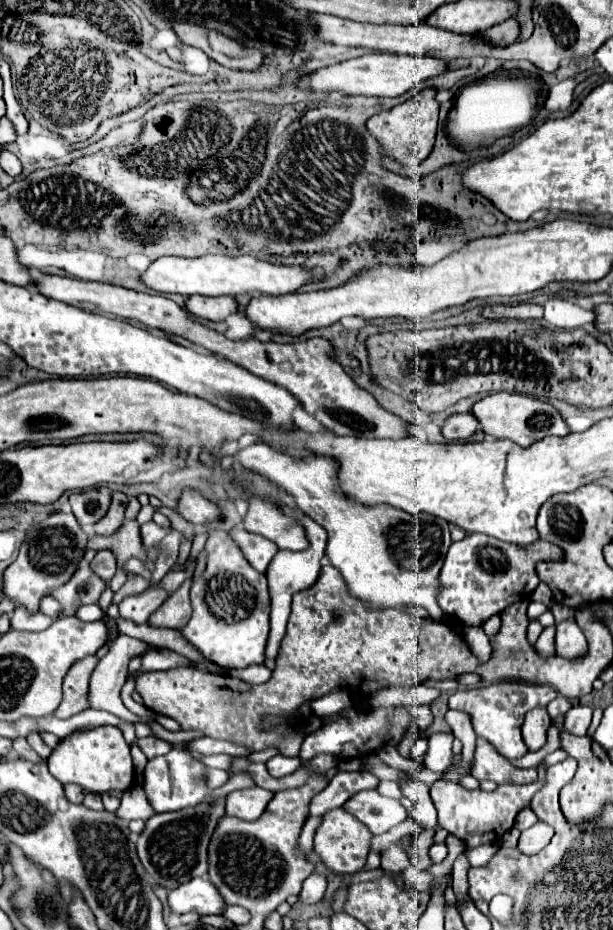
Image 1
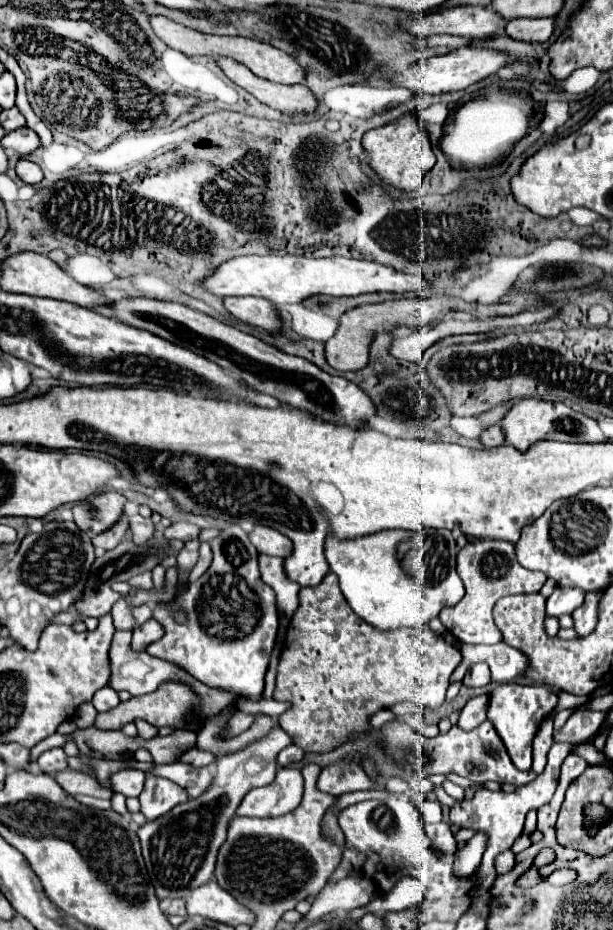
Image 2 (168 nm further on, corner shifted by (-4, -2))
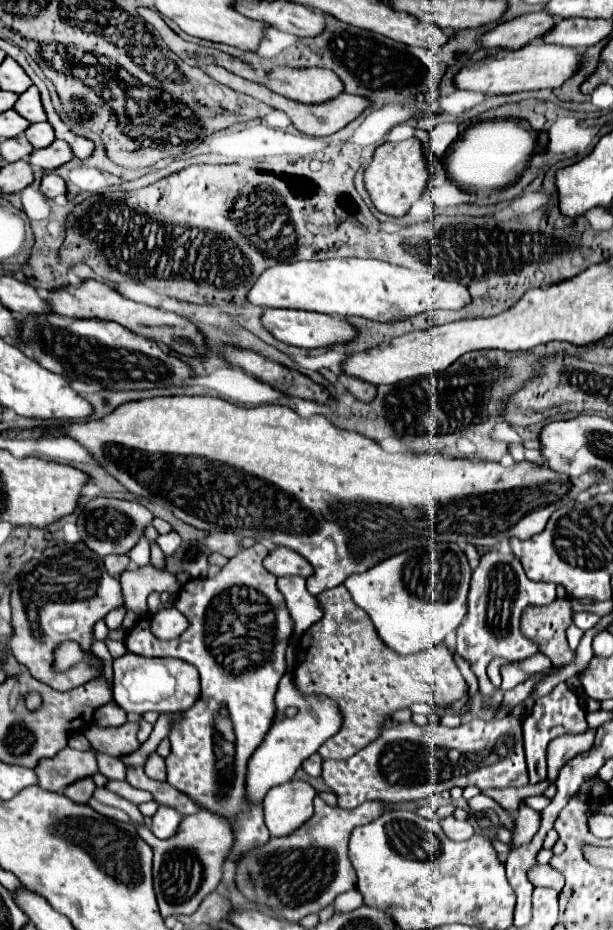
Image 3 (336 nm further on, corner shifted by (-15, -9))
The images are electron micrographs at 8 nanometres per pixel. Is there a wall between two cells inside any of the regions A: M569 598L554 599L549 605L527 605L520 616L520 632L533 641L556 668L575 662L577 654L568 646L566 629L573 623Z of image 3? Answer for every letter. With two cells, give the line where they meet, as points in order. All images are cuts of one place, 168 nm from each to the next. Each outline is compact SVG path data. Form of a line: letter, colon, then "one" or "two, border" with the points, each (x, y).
A: one

